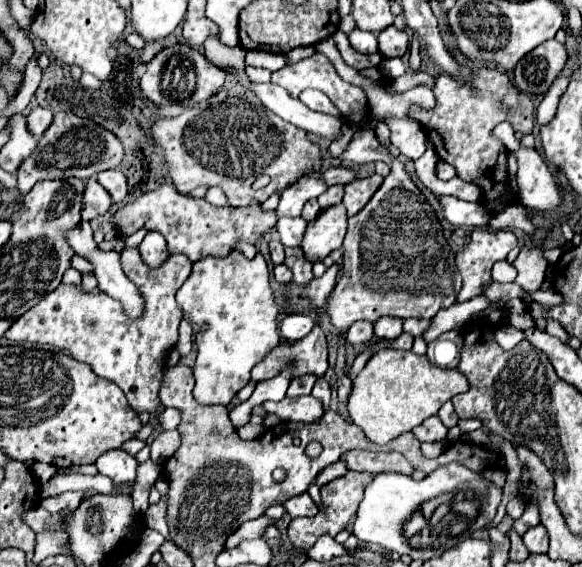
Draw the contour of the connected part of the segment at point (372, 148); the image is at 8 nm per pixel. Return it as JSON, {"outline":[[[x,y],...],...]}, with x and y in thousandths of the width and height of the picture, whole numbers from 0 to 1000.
{"outline":[[[624,226],[607,240],[586,282],[613,291],[655,282],[672,296],[672,307],[658,317],[655,332],[644,339],[634,360],[617,377],[600,384],[600,406],[589,427],[589,487],[582,490],[579,504],[572,508],[562,529],[562,554],[582,586],[582,614],[593,610],[596,578],[613,564],[648,568],[658,557],[675,557],[675,561],[692,561],[692,564],[696,561],[744,561],[754,547],[775,540],[789,515],[789,480],[778,469],[782,441],[768,430],[747,370],[741,367],[734,349],[723,342],[723,335],[713,328],[706,310],[696,303],[692,289],[679,275],[672,275],[665,261],[651,254],[651,247],[644,243],[637,229],[624,229]]]}

